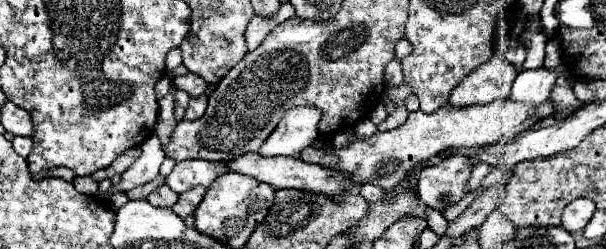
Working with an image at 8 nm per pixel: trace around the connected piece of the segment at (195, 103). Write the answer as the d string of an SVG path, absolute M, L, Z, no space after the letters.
M206 96L192 98L190 100L190 106L188 106L186 114L184 114L184 120L198 120L204 114L204 110L206 110L206 100L208 100Z

